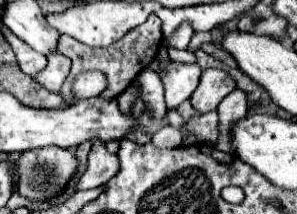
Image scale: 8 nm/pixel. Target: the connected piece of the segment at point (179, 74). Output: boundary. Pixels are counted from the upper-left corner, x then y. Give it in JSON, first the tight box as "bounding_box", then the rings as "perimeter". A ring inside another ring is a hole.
{"bounding_box":[159,60,201,108],"perimeter":[[[175,60],[159,62],[159,76],[165,88],[165,104],[167,108],[177,108],[181,102],[189,100],[193,90],[199,84],[201,68],[199,64],[183,64]]]}

